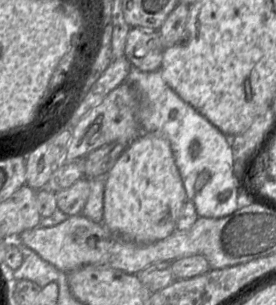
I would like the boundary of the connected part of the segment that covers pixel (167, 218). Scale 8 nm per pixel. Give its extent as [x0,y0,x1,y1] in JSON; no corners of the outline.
[102,134,187,243]

